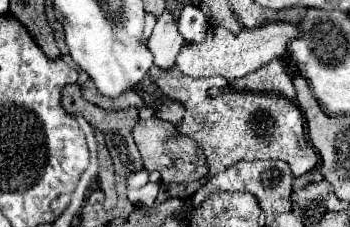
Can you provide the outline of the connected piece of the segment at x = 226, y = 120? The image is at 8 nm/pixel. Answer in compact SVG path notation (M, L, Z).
M151 67L149 77L165 97L179 101L185 107L185 115L183 121L177 125L177 131L181 135L191 137L197 143L197 147L207 157L207 165L209 165L207 177L203 177L199 183L167 185L167 191L163 189L165 199L191 197L213 175L225 171L227 167L233 167L239 161L281 159L289 163L293 177L301 177L303 173L315 167L317 153L313 145L309 145L309 139L305 139L305 119L293 101L281 95L251 93L251 91L227 91L217 97L211 97L205 87L205 79L187 77L181 71L177 71L177 67L169 71Z

